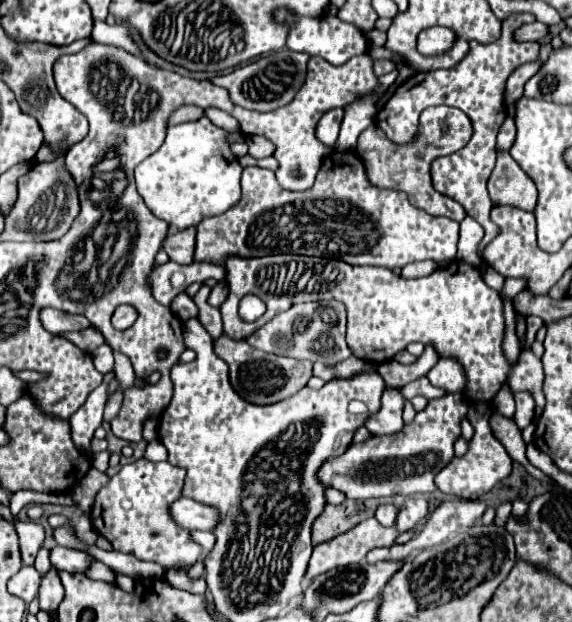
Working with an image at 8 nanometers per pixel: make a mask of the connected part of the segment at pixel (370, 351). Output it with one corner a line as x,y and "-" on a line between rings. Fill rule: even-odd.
304,257
304,261
298,261
298,267
296,267
296,273
300,275
300,283
306,283
306,285
320,285
320,291
322,291
322,287
324,287
324,299
322,297
314,297
316,293
310,293
312,295
312,301
330,301
330,299
338,299
340,303
344,303
346,305
346,313
348,313
348,345
352,347
352,351
354,351
354,355
356,357
360,357
360,359
364,359
364,361
376,361
376,363
382,363
382,361
390,361
390,359
394,359
394,355
398,353
398,351
402,351
402,349
406,349
406,345
408,343
412,343
412,341
420,341
420,343
432,343
434,347
436,347
436,351
438,351
438,355
444,355
444,353
448,353
444,347
440,347
440,343
442,343
442,337
444,337
444,343
448,341
450,343
450,339
454,339
454,341
460,341
460,345
462,343
476,343
476,357
458,357
458,361
464,365
464,371
466,371
466,379
468,379
468,383
466,383
466,397
470,399
470,401
474,401
474,399
480,399
480,401
492,401
492,397
498,393
498,389
502,387
502,383
504,381
508,381
510,383
510,387
512,387
512,393
518,393
518,391
532,391
532,395
534,395
534,399
536,399
536,413
540,415
542,413
542,409
544,409
544,395
542,395
542,379
544,379
544,371
542,371
542,367
508,367
508,363
504,363
504,359
500,359
500,357
504,357
504,353
500,351
502,349
502,337
504,337
504,314
503,314
503,301
497,291
494,289
490,289
484,281
482,281
482,275
480,275
480,271
476,269
476,267
470,267
470,265
464,265
462,261
452,261
448,267
444,267
444,269
436,269
432,275
426,275
426,277
420,277
420,279
402,279
400,275
394,275
390,269
378,269
378,267
358,267
358,265
350,265
350,263
344,263
344,261
336,261
336,259
322,259
322,257
308,257
308,261
306,261
306,257

